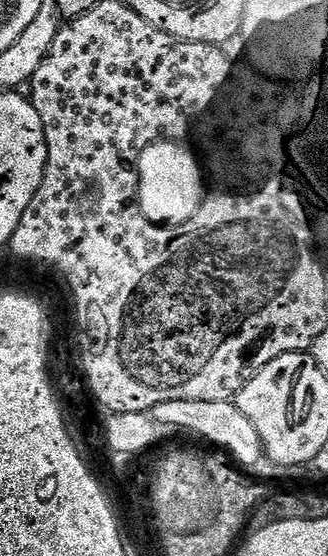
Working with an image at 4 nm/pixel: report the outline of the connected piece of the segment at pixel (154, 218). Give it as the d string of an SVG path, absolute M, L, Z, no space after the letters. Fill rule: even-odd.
M152 142L137 160L135 171L135 191L141 201L139 210L144 221L178 226L191 220L207 193L206 183L201 183L201 170L203 174L198 155L188 145L180 142Z

